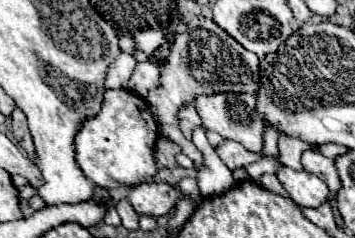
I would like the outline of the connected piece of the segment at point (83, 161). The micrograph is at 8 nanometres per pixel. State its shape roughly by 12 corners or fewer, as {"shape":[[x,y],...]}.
{"shape":[[125,89],[103,91],[75,161],[103,189],[157,171],[157,123]]}

